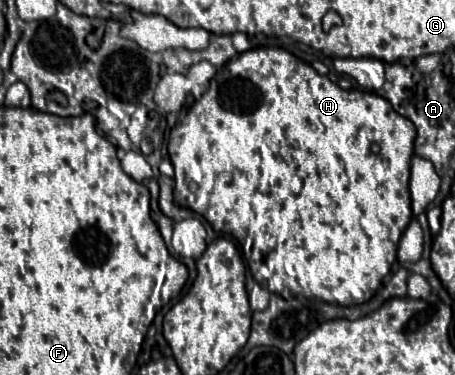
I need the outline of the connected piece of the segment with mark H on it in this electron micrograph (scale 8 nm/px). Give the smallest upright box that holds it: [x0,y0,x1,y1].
[168,47,416,306]

